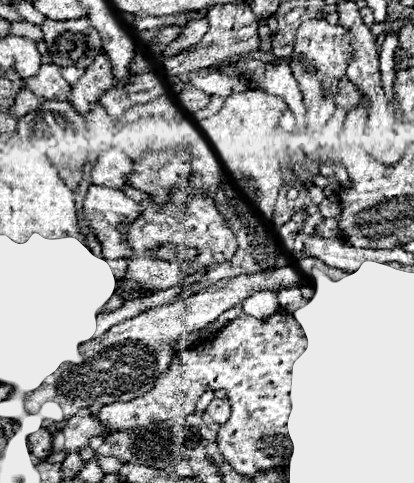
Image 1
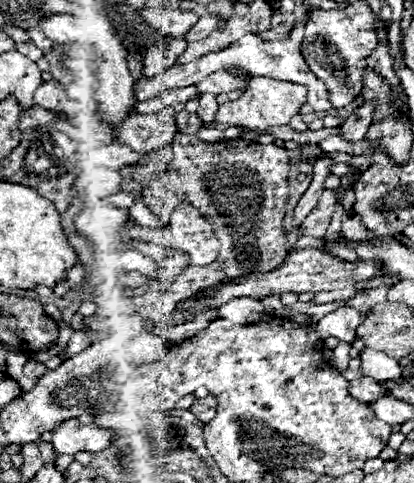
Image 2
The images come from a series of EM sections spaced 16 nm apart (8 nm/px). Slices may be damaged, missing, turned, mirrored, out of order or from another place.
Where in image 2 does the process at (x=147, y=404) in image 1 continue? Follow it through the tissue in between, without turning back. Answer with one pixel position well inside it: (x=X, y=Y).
(x=279, y=405)

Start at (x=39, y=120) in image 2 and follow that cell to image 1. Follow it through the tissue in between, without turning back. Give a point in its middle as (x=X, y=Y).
(x=26, y=101)

